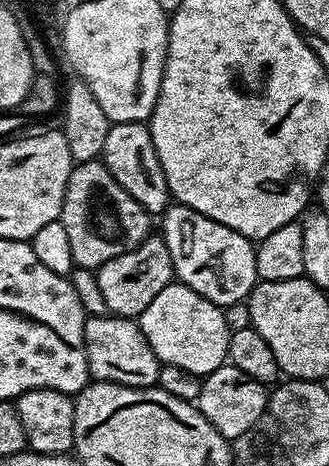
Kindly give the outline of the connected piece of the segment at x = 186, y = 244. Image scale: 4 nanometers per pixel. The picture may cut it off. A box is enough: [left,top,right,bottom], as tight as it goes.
[162,203,258,307]

